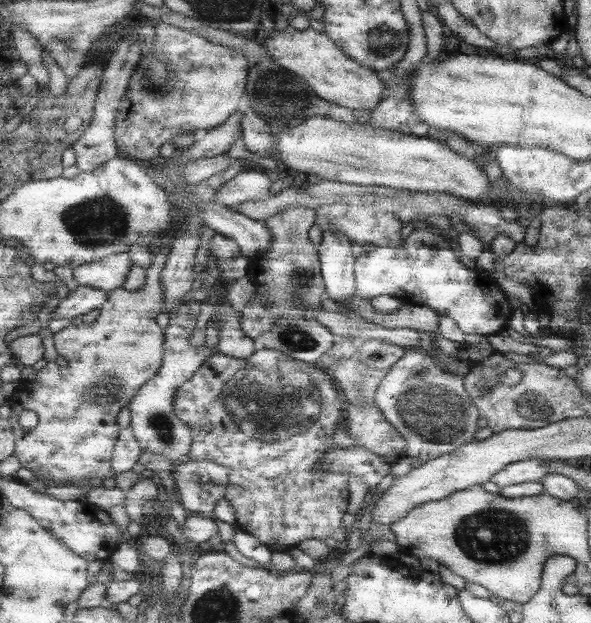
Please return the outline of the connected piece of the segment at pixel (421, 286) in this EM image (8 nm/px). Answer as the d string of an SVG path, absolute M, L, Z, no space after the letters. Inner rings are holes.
M421 226L421 230L410 233L410 257L408 249L393 247L376 247L374 251L362 252L355 259L355 295L364 299L372 299L379 295L389 295L404 303L431 307L441 316L446 316L468 335L494 335L500 330L506 330L506 325L514 309L510 307L509 298L500 290L489 272L482 269L466 267L452 248L451 236L442 232L432 233Z

